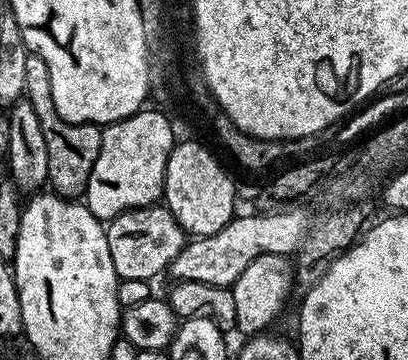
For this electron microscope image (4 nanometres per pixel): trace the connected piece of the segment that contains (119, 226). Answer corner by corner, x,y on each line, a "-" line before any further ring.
156,203
140,209
130,209
106,222
109,256
120,281
141,279
151,281
158,273
166,274
173,259
177,259
185,244
185,234
166,204

